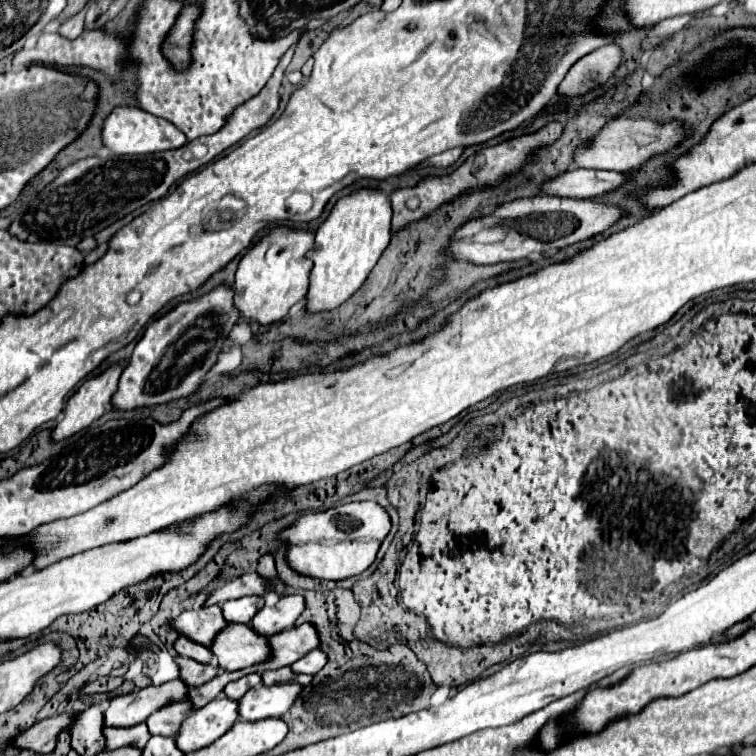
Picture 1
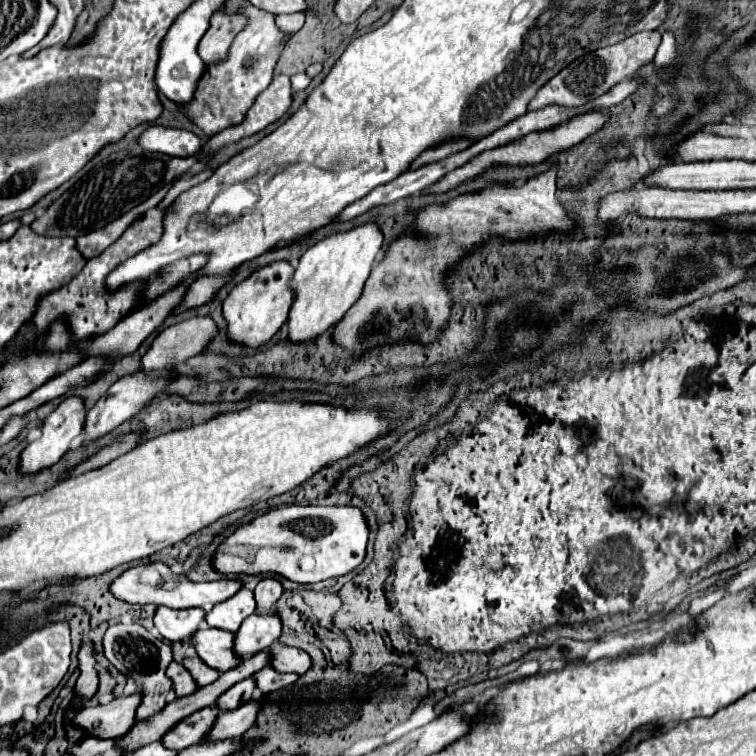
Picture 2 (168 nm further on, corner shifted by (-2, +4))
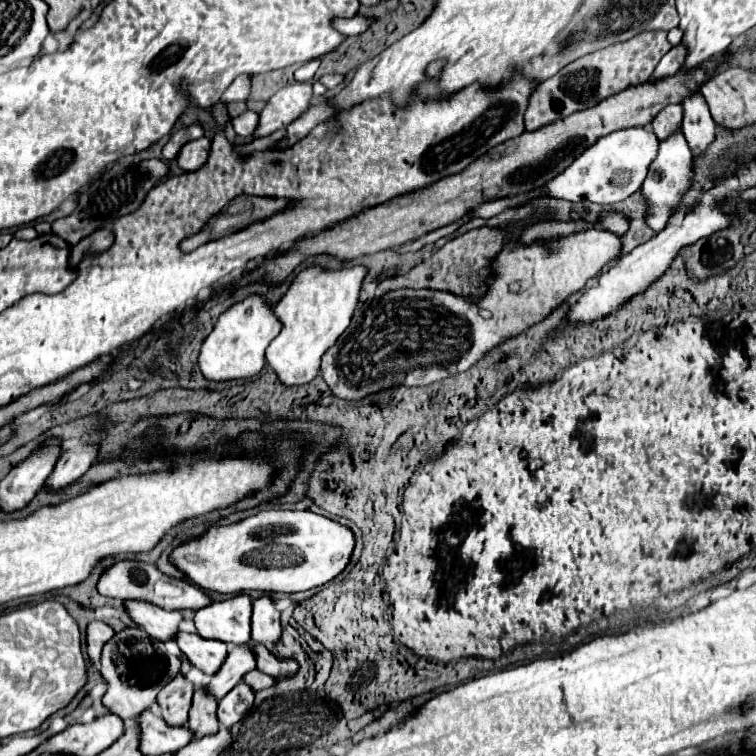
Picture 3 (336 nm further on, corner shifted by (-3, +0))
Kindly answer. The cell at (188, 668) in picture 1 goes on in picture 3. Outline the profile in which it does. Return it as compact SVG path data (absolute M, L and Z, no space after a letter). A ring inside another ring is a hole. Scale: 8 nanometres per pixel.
M178 674L172 682L168 682L158 694L158 704L162 708L162 716L168 724L180 726L188 720L188 710L192 704L194 686L182 674Z

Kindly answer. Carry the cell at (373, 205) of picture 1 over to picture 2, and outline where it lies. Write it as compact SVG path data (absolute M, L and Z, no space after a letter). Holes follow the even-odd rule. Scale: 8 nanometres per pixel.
M367 222L349 232L339 232L323 242L317 242L301 256L299 266L289 282L289 288L295 294L287 318L289 342L311 342L343 318L343 314L361 298L365 280L369 278L369 272L381 254L381 246L383 234L379 232L377 224Z

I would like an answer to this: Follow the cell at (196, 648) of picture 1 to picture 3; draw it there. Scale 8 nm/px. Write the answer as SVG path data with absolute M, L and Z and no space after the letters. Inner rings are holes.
M198 686L194 692L190 720L188 720L188 726L194 730L194 736L214 734L220 728L220 722L216 718L216 708L218 708L218 700L210 696L204 686Z

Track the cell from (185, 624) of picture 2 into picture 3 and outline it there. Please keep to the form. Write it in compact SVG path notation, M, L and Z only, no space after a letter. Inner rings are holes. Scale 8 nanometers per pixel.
M138 600L126 602L126 610L136 624L144 626L150 636L154 636L162 642L166 642L178 634L178 624L182 622L180 612L162 610L154 604L146 604L146 602L138 602Z

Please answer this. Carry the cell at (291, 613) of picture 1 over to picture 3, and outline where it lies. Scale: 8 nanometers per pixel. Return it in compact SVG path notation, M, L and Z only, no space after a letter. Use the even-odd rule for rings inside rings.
M250 642L232 646L226 662L208 682L208 686L206 686L208 694L212 694L220 700L222 696L226 696L226 692L230 692L244 678L246 672L250 672L254 668L256 668L256 654L254 654L254 646Z

